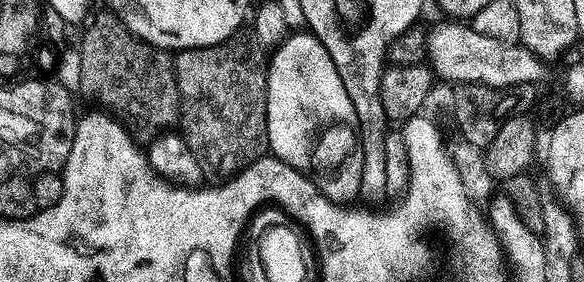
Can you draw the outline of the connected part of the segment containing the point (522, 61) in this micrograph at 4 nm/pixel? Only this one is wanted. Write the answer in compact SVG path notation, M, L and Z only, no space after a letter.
M454 18L443 19L443 24L438 24L429 29L426 38L426 55L429 67L435 77L453 82L465 82L468 84L487 84L493 88L507 88L512 84L534 84L546 76L547 65L532 50L528 50L522 43L509 44L500 42L496 38L488 38L488 34L480 34L469 23L459 22Z

